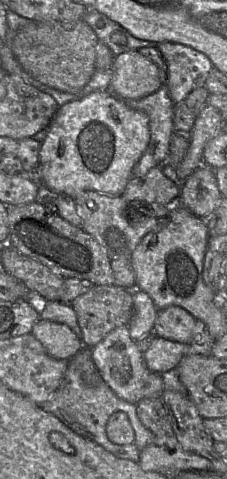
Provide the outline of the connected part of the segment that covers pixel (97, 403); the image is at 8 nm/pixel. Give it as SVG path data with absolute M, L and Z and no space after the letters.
M83 346L68 360L67 370L58 389L51 393L48 399L40 406L44 411L56 416L74 432L94 441L116 457L138 463L139 450L134 443L128 445L114 444L108 439L106 434L106 424L110 415L121 411L131 420L129 414L131 412L135 419L135 415L137 415L136 404L119 398L111 390L95 366L91 351L83 348Z

